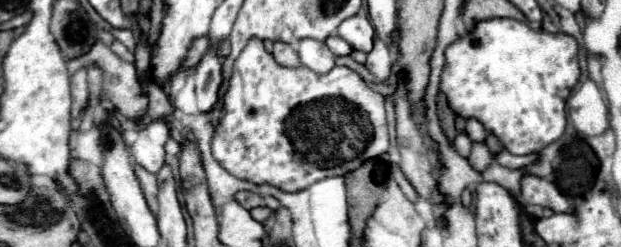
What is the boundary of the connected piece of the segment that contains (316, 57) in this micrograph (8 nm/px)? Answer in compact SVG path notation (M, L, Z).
M298 39L294 41L294 49L300 57L300 63L306 65L308 69L316 71L318 75L328 73L334 67L334 53L326 47L326 43L316 41L316 39Z

